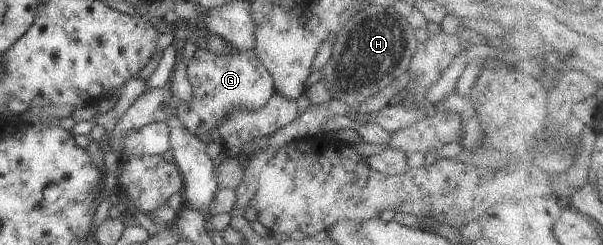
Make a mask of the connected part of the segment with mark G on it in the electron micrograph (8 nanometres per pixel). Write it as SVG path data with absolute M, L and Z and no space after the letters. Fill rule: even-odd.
M197 48L192 58L187 59L187 77L193 86L193 99L183 102L175 115L176 119L188 129L190 134L195 134L199 129L207 130L218 126L225 116L234 114L238 109L254 110L265 105L274 94L274 79L270 71L265 67L264 62L255 50L233 49L229 53L218 54L214 51Z

